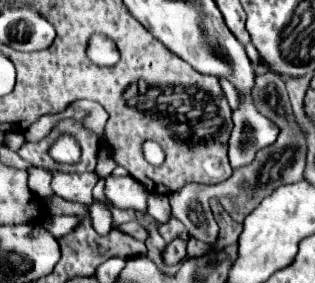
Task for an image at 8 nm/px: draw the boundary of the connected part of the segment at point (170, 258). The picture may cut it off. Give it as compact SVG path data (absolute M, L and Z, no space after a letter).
M174 240L172 244L168 244L162 252L162 260L168 264L168 266L174 266L178 264L180 260L186 258L186 244L182 240Z

